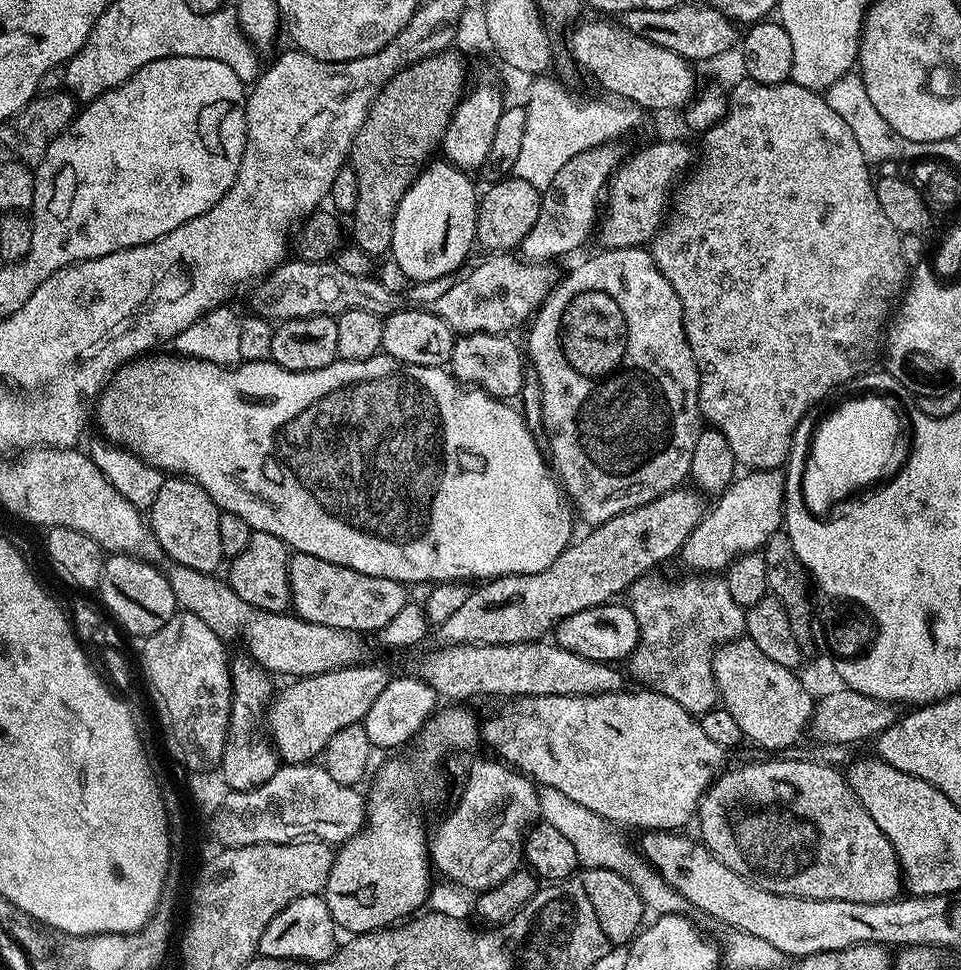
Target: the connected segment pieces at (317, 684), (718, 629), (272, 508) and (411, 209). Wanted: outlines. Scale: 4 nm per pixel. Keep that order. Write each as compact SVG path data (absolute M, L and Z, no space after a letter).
M361 662L359 664L353 664L349 668L339 668L337 672L323 672L317 676L306 676L303 678L293 679L284 689L277 691L272 697L272 702L268 706L268 711L266 713L267 723L270 725L272 723L272 736L270 732L270 740L274 745L279 759L283 761L284 764L307 764L309 762L315 761L317 757L323 753L324 747L330 742L330 738L334 738L334 734L338 734L338 730L343 730L346 726L351 724L359 724L363 722L366 718L366 713L370 710L370 706L378 698L378 694L382 694L382 690L386 690L386 686L394 679L393 673L388 673L386 669L380 664L368 664L369 662Z
M649 574L641 576L639 580L628 588L626 592L626 603L632 609L634 618L638 620L638 646L632 652L630 657L630 665L632 664L632 672L641 680L639 682L645 689L652 689L655 692L661 692L668 698L674 699L679 706L684 707L688 712L693 714L703 714L709 712L711 708L717 707L718 693L716 690L716 683L714 682L714 674L712 673L712 654L717 647L722 644L728 644L732 640L739 640L745 635L744 631L744 614L745 609L738 606L738 602L734 602L733 596L730 594L730 589L726 586L723 578L716 574L704 574L699 578L692 578L696 580L680 580L677 584L663 584L662 581L656 577L656 574Z
M377 354L365 360L337 358L330 366L322 366L322 370L291 372L270 358L225 366L171 355L137 358L118 368L114 379L95 401L94 420L119 447L135 452L165 474L191 477L223 511L238 514L253 532L274 534L274 538L288 545L293 553L314 554L314 558L358 570L358 574L390 578L405 586L435 586L468 580L487 582L497 576L538 574L553 564L574 539L574 509L542 448L540 453L527 422L511 408L511 403L496 399L482 388L461 384L447 367L414 366Z
M436 158L421 168L420 173L416 175L416 181L406 190L406 194L402 198L402 202L396 211L396 216L392 219L394 222L394 238L392 239L390 256L391 259L398 262L398 266L402 266L402 274L406 274L409 281L417 282L442 278L444 275L450 275L452 272L458 271L469 259L469 257L467 258L468 251L470 251L471 248L474 248L474 245L476 244L476 210L478 207L478 191L476 192L475 186L472 185L472 180L468 176L471 175L469 175L465 169L455 168L455 166L448 163L447 160L443 158Z

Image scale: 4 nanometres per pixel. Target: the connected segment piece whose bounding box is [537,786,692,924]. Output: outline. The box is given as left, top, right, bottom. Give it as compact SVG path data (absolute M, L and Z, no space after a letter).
M546 786L537 789L537 813L543 823L561 831L569 839L570 846L574 847L574 852L578 855L581 867L614 870L631 882L643 903L645 923L652 923L660 916L676 913L687 915L691 911L692 907L686 898L669 886L635 849L630 850L629 846L612 832L614 830L609 823L596 813L580 806L556 788Z

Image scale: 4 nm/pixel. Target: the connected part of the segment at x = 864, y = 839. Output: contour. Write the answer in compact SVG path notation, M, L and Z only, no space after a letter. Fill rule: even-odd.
M764 758L756 760L753 764L740 764L729 772L721 771L709 784L707 791L700 799L694 815L695 823L700 823L700 836L705 848L719 858L734 874L742 874L750 882L770 890L774 894L786 894L798 898L818 898L819 900L841 900L842 902L886 902L897 899L902 892L902 873L900 863L896 858L896 851L878 830L878 822L866 814L866 810L852 793L852 787L847 782L845 773L839 767L822 765L818 761L805 758L805 760L780 760L784 758Z

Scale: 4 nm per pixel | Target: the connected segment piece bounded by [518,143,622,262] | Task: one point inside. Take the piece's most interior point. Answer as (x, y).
(567, 215)

